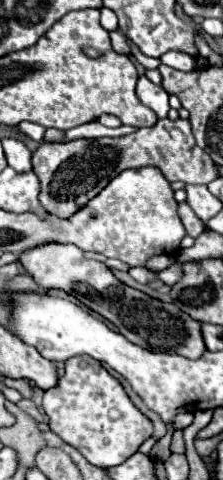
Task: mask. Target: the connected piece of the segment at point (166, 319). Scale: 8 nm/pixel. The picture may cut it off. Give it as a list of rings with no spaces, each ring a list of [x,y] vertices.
[[[49,242],[35,246],[29,252],[23,252],[19,256],[19,262],[41,290],[57,288],[75,296],[81,304],[85,304],[89,310],[109,320],[127,340],[131,340],[141,348],[175,352],[187,358],[199,358],[205,352],[199,322],[195,322],[191,316],[183,312],[173,316],[169,310],[161,308],[159,300],[153,300],[143,292],[125,286],[113,276],[113,272],[103,262],[85,258],[83,252],[71,244]]]

